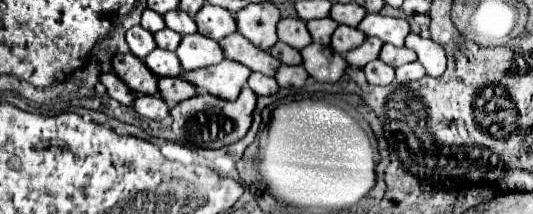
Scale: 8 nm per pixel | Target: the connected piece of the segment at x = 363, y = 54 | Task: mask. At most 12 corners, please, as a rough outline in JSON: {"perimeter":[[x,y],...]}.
{"perimeter":[[366,37],[360,47],[344,55],[350,67],[362,69],[378,59],[382,43]]}

